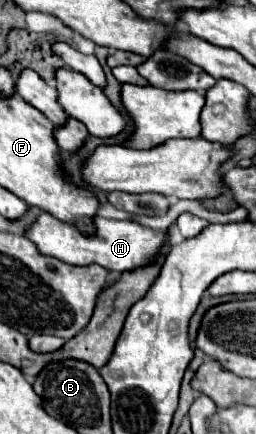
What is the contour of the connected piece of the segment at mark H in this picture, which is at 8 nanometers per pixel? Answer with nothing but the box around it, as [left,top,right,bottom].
[28,214,168,274]

